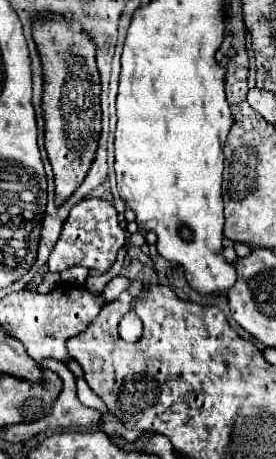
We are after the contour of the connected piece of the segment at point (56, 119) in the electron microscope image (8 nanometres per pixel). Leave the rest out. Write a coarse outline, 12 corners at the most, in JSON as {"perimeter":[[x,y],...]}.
{"perimeter":[[62,17],[34,25],[44,143],[62,205],[100,133],[94,45]]}

